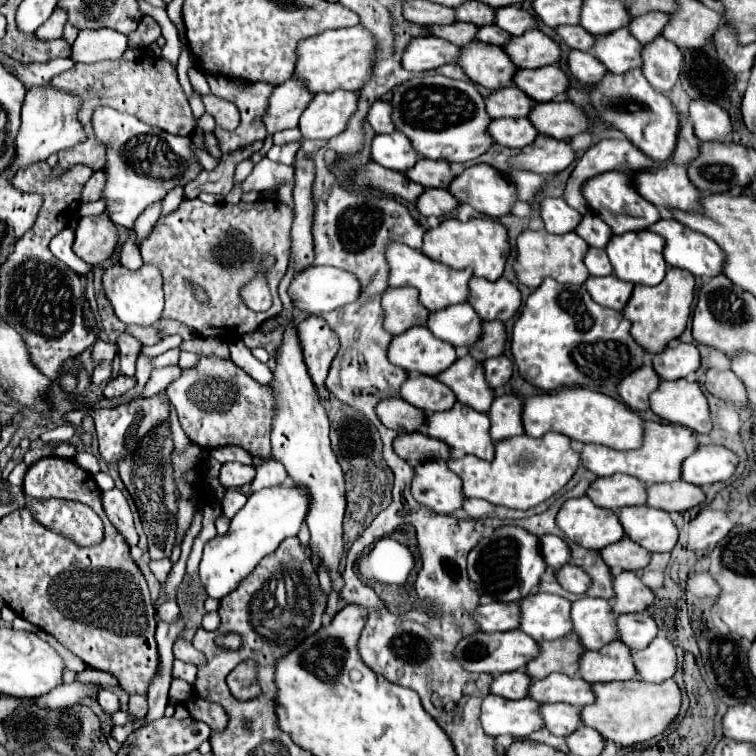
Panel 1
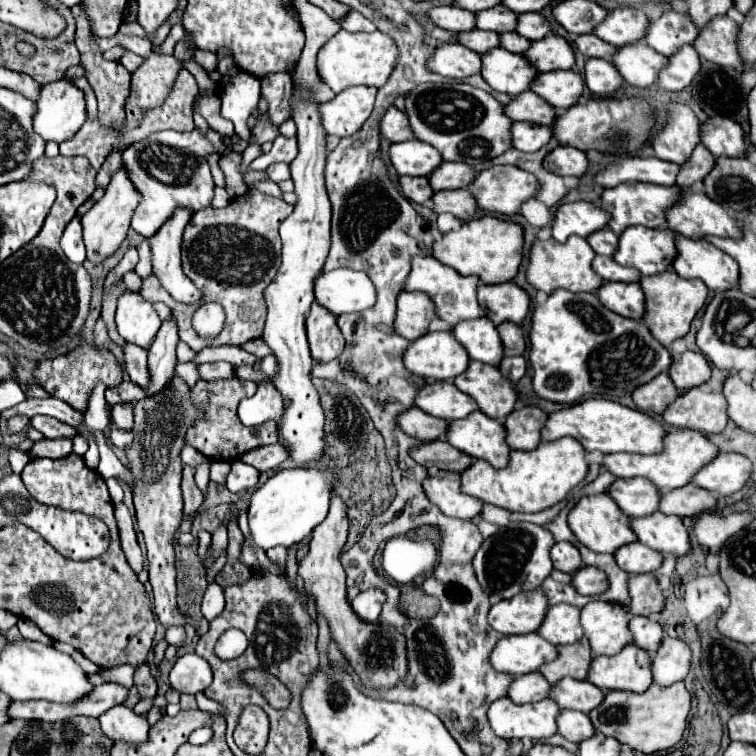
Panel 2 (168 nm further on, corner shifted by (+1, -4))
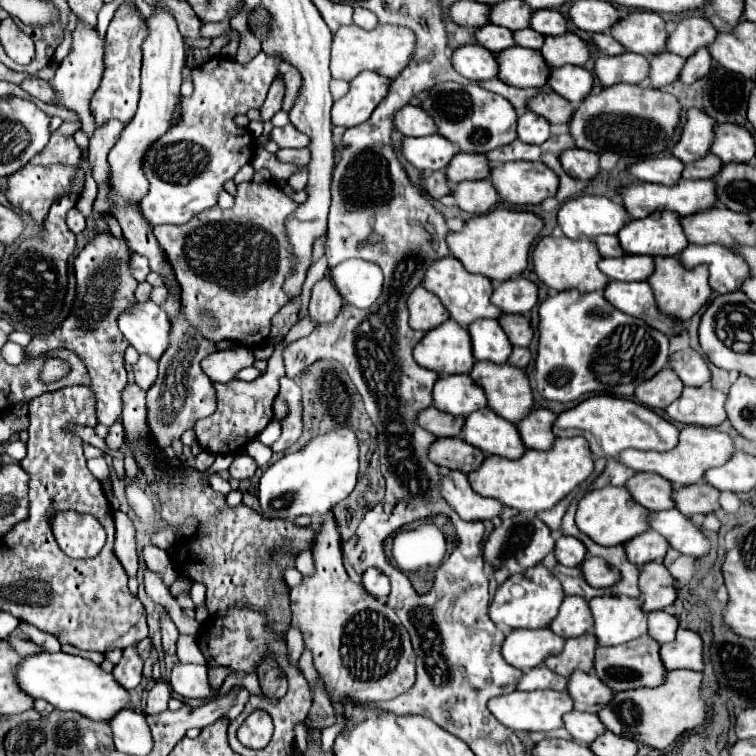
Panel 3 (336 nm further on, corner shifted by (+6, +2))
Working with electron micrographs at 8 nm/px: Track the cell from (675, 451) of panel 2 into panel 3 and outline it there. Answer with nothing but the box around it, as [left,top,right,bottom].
[619,426,735,486]

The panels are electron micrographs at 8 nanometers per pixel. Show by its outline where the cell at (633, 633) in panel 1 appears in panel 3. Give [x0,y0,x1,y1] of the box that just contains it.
[649,610,679,644]

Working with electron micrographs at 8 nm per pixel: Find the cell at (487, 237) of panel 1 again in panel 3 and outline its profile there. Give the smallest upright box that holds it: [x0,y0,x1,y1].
[447,208,543,282]

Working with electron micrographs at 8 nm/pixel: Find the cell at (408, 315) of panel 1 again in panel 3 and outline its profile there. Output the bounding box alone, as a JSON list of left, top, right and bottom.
[409,286,449,330]

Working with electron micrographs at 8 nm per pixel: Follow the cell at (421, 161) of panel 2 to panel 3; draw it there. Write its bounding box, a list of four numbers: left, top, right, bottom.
[403,134,459,170]

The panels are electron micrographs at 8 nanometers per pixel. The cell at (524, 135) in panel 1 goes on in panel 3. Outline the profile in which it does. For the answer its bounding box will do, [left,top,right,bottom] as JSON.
[517,112,551,144]

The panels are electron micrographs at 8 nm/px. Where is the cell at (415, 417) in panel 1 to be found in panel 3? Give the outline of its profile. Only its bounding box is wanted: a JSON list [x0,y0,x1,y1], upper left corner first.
[417,406,465,438]

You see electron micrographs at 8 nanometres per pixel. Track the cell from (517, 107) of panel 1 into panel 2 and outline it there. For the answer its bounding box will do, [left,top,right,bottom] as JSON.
[504,90,554,126]

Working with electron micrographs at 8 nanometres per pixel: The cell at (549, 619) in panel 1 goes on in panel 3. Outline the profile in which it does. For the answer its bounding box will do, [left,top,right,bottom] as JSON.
[549,596,593,638]

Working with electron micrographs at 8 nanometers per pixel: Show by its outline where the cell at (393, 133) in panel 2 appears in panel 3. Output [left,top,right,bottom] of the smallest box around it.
[395,106,437,136]

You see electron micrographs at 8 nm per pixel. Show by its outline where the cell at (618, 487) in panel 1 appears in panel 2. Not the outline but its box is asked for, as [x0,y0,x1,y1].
[606,478,658,518]

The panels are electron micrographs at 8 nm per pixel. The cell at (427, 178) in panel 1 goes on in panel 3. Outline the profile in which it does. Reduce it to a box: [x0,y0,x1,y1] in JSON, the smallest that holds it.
[447,154,491,184]

